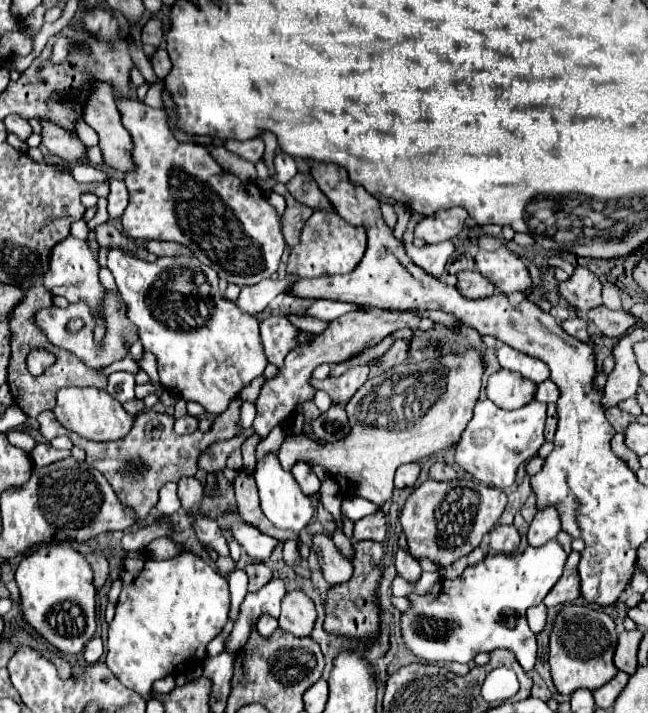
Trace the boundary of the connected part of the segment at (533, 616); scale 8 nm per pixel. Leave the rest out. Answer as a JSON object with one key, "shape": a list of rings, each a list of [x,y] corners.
{"shape":[[[541,603],[541,605],[535,605],[535,607],[527,609],[527,621],[529,621],[529,627],[535,633],[541,633],[547,625],[547,607]]]}

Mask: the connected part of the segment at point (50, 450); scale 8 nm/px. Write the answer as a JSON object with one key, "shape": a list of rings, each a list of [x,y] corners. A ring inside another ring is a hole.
{"shape":[[[39,443],[35,445],[35,449],[31,451],[31,459],[35,463],[35,467],[45,467],[45,465],[51,465],[59,459],[65,459],[69,457],[71,451],[59,451],[55,447],[51,447],[51,443]]]}

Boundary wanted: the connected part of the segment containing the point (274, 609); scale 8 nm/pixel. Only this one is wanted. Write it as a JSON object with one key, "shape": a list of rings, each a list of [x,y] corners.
{"shape":[[[271,579],[269,585],[265,585],[259,593],[247,593],[243,605],[241,605],[241,615],[239,621],[233,627],[233,633],[227,641],[227,651],[235,655],[241,647],[243,641],[249,637],[249,627],[253,625],[255,619],[259,619],[263,613],[271,613],[273,617],[279,615],[281,611],[281,599],[285,597],[287,589],[281,579]]]}

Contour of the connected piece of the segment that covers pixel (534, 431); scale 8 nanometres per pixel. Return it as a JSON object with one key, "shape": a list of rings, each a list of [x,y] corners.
{"shape":[[[489,399],[479,401],[473,419],[469,421],[461,441],[455,447],[455,463],[483,485],[497,489],[511,487],[515,483],[519,465],[535,457],[539,447],[545,443],[545,409],[547,405],[537,399],[515,411],[505,411]]]}

